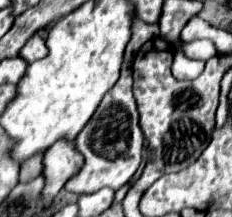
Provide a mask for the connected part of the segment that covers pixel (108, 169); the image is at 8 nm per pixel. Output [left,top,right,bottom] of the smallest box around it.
[65,16,159,194]

